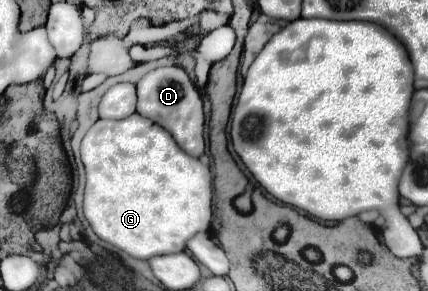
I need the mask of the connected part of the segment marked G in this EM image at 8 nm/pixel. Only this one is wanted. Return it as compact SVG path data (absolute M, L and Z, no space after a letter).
M133 114L129 118L123 118L123 120L97 120L91 130L87 132L87 136L83 138L81 142L81 160L85 164L85 170L87 170L87 186L85 186L85 206L83 206L83 212L85 212L85 218L89 220L91 228L95 230L95 234L125 250L127 254L135 256L135 258L141 258L141 260L149 260L153 256L161 256L161 254L175 254L175 252L185 252L185 246L187 242L199 234L199 232L205 232L211 228L211 222L213 222L213 174L211 174L211 168L207 162L203 162L201 158L195 158L195 156L189 156L187 152L183 152L179 148L179 144L175 142L175 138L165 130L161 128L159 124L155 124L153 120L145 118L145 116L139 116L139 114Z

